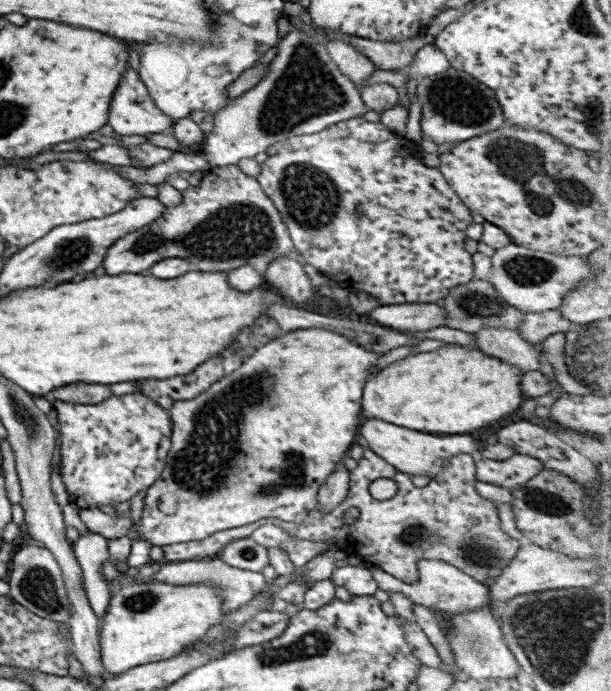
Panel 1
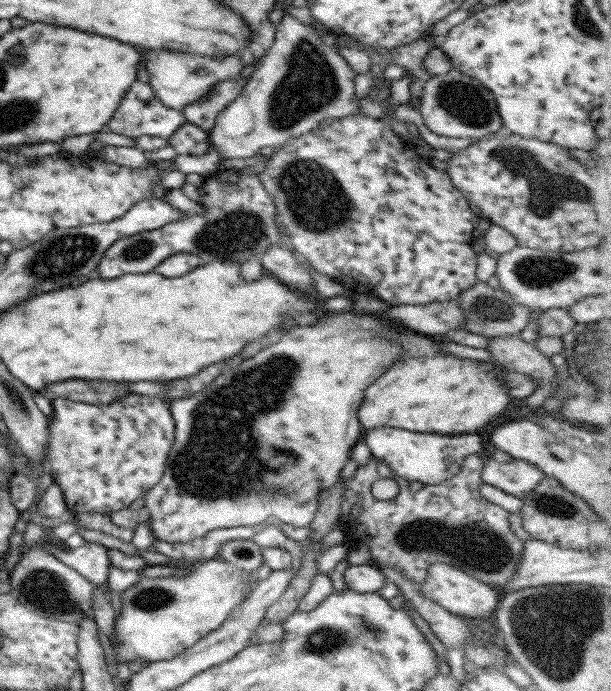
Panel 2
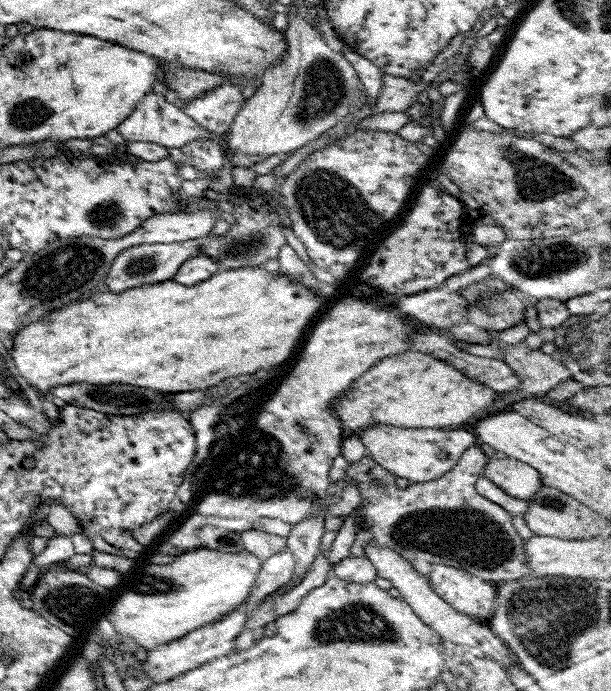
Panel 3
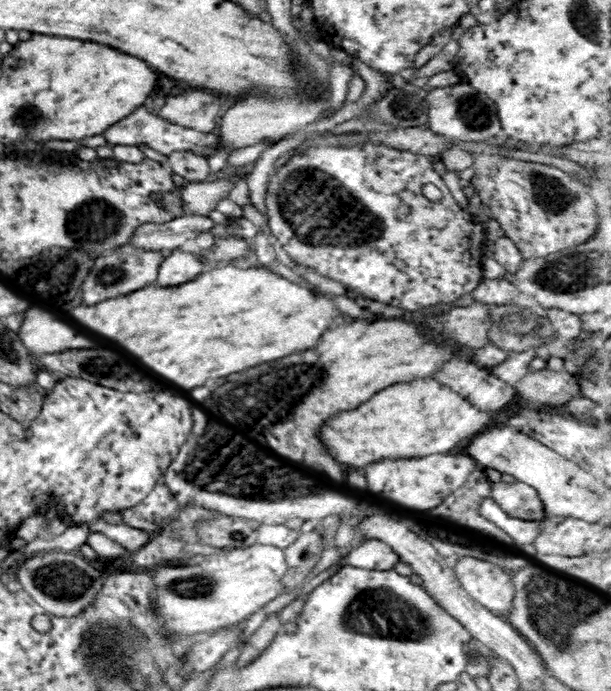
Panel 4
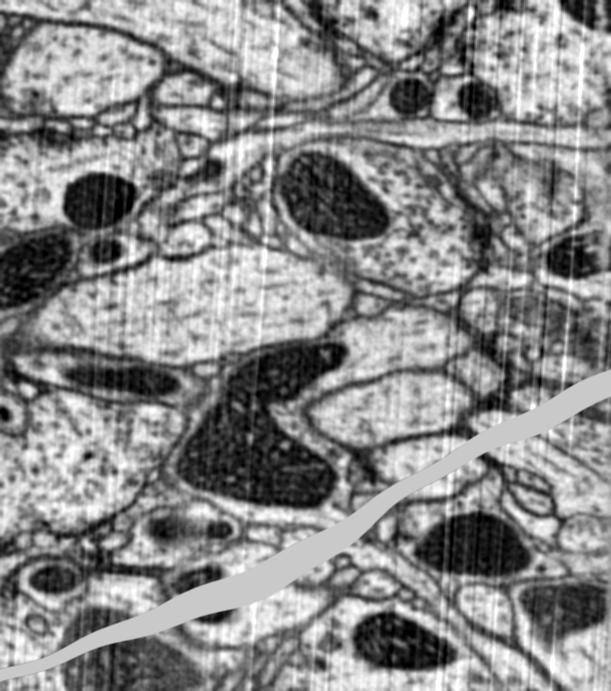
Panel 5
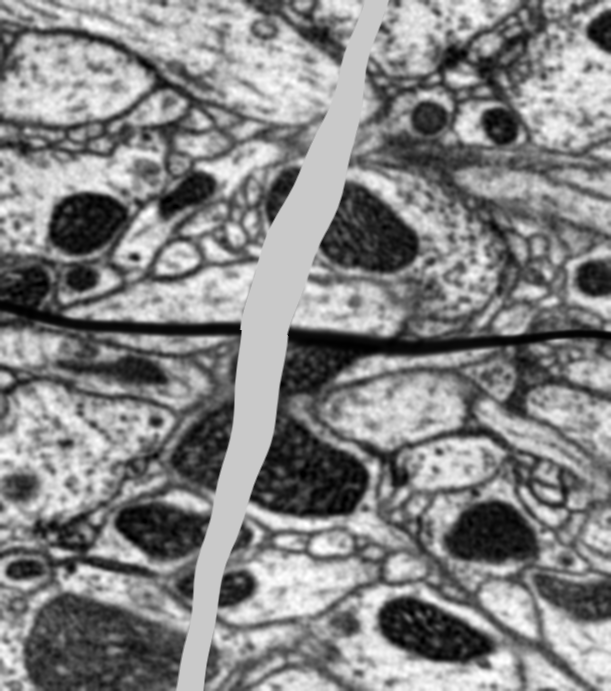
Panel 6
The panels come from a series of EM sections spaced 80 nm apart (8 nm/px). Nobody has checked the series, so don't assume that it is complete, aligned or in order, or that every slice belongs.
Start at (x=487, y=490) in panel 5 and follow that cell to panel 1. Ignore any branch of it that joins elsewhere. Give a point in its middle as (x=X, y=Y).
(x=446, y=522)

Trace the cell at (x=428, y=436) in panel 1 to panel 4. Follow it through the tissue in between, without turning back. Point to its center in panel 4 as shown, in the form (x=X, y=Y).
(x=413, y=485)

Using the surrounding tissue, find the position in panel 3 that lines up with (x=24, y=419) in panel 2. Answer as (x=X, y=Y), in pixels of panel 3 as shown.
(x=34, y=426)

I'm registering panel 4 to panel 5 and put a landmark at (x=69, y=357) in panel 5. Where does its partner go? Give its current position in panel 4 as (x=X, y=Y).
(x=85, y=348)

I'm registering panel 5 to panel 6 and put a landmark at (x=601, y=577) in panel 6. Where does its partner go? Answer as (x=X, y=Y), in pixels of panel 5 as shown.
(x=585, y=581)

